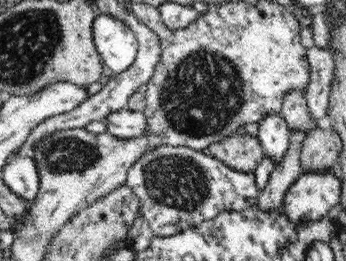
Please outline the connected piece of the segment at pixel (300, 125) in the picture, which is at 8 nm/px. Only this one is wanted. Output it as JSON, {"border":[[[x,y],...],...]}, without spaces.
{"border":[[[291,91],[285,95],[280,115],[287,122],[289,129],[308,133],[317,126],[317,120],[310,115],[305,94],[300,91]]]}

